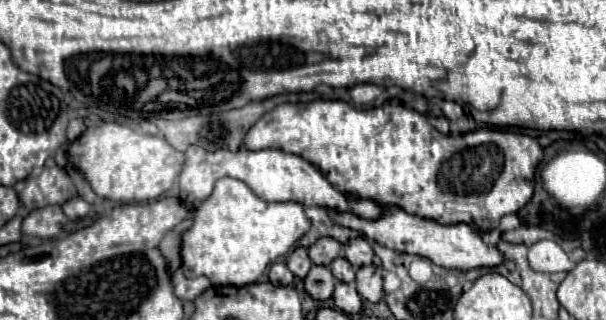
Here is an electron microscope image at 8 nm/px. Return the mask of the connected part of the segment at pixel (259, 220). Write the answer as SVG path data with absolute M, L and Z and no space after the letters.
M220 178L212 194L194 208L192 226L180 236L184 276L206 276L214 286L254 284L276 258L294 248L308 228L310 220L298 202L264 202L244 182Z

